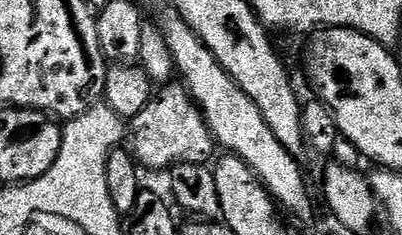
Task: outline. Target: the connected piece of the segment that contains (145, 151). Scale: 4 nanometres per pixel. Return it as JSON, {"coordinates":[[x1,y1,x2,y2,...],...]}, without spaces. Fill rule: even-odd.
{"coordinates":[[178,82,165,85,161,92,151,99,148,106,144,106,144,110,140,110,140,114,129,121,128,144,134,159,143,169,169,170,180,163,209,165,215,159,216,141,198,104]]}

